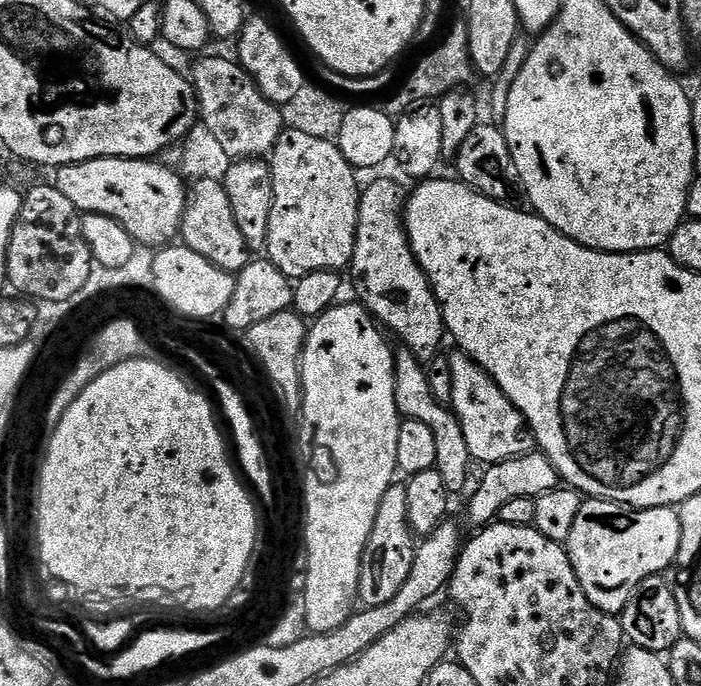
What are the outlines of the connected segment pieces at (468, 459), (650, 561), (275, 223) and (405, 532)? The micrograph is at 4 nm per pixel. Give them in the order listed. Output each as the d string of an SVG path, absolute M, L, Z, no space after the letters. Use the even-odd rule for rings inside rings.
M400 350L396 357L396 405L401 417L426 422L430 430L434 430L434 438L438 445L436 467L442 474L442 482L446 482L449 493L456 494L468 484L468 475L472 472L474 461L470 454L470 446L466 446L466 434L462 434L462 426L455 412L447 404L440 404L434 398L434 390L430 390L428 373L425 365L413 352Z
M588 498L585 499L582 510L578 510L578 519L574 522L574 530L570 530L566 547L574 566L574 574L578 574L578 582L586 598L590 598L590 602L598 610L620 614L630 602L633 590L642 581L667 573L667 568L671 569L675 565L681 538L680 513L675 507L629 508L627 504L613 500Z
M287 127L272 147L270 167L274 182L274 206L270 210L267 259L293 282L318 270L340 272L347 269L354 258L362 191L362 184L356 181L357 169L353 168L350 162L346 162L342 150L335 142L314 138L313 135L302 134L299 130Z
M393 482L382 494L382 506L378 506L378 518L374 518L374 526L370 530L370 538L366 542L366 550L360 567L359 603L364 608L382 606L382 602L390 602L402 590L402 582L410 578L410 566L414 566L417 537L408 521L406 506L406 483Z

